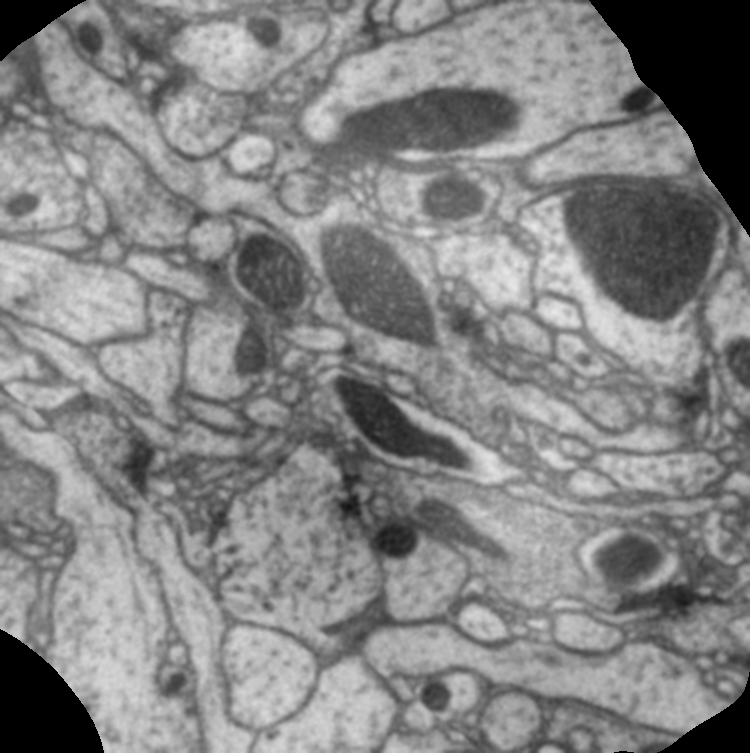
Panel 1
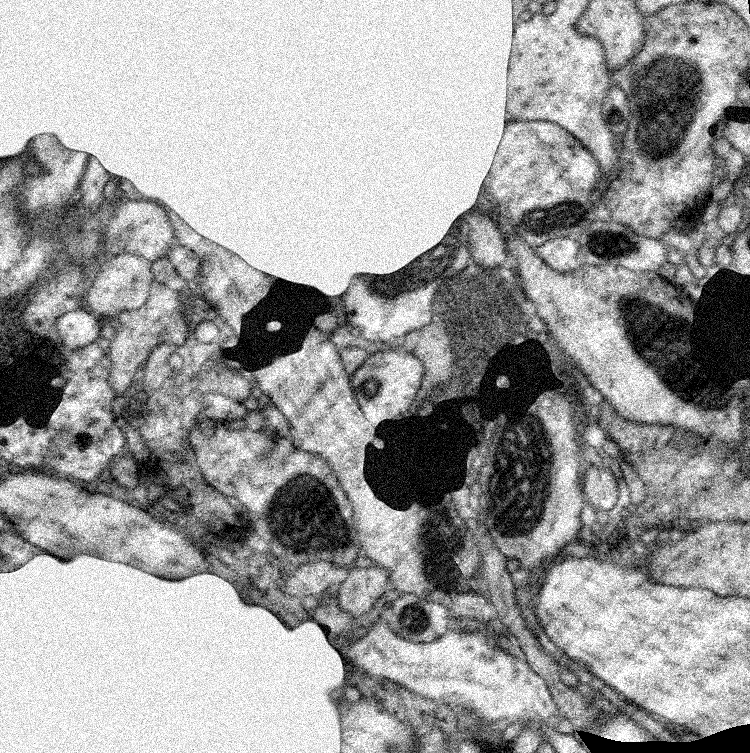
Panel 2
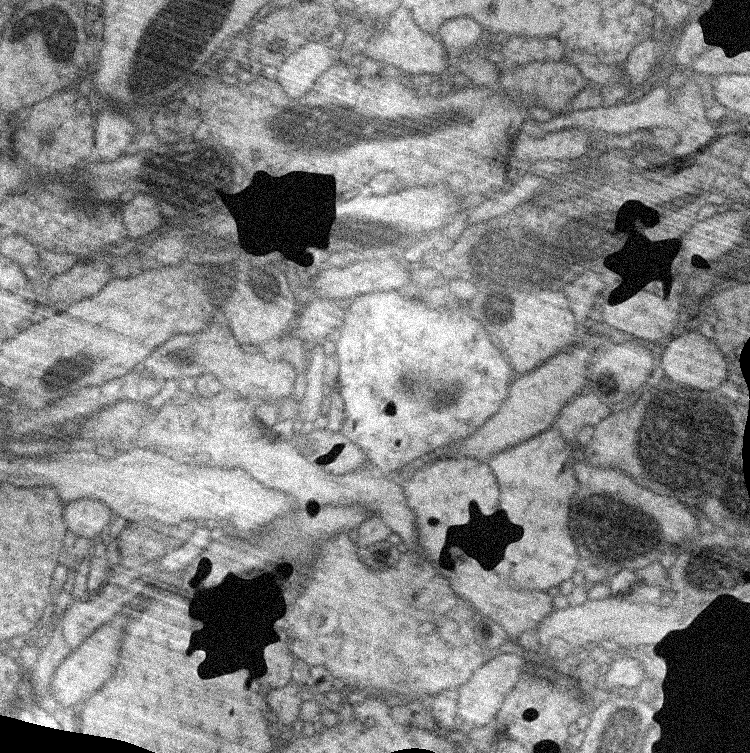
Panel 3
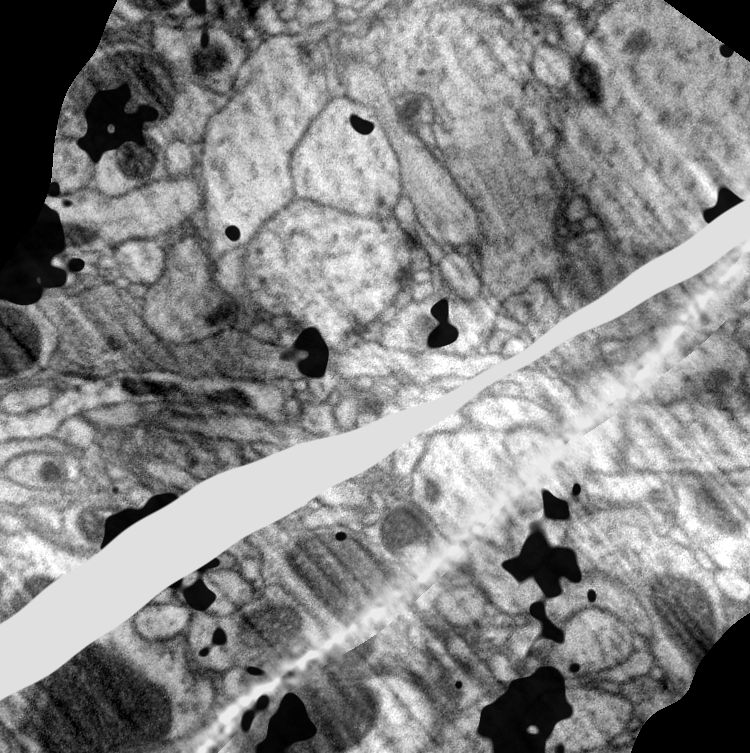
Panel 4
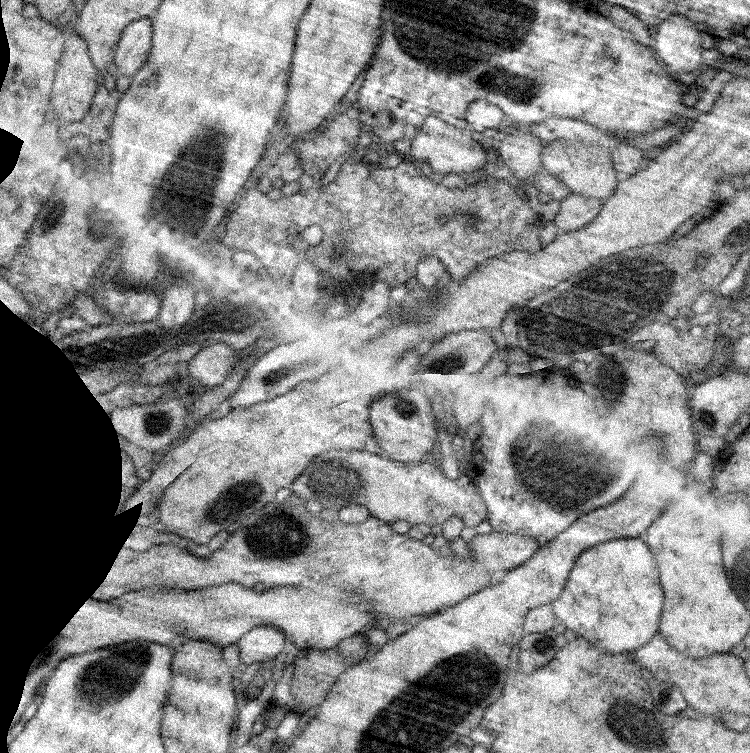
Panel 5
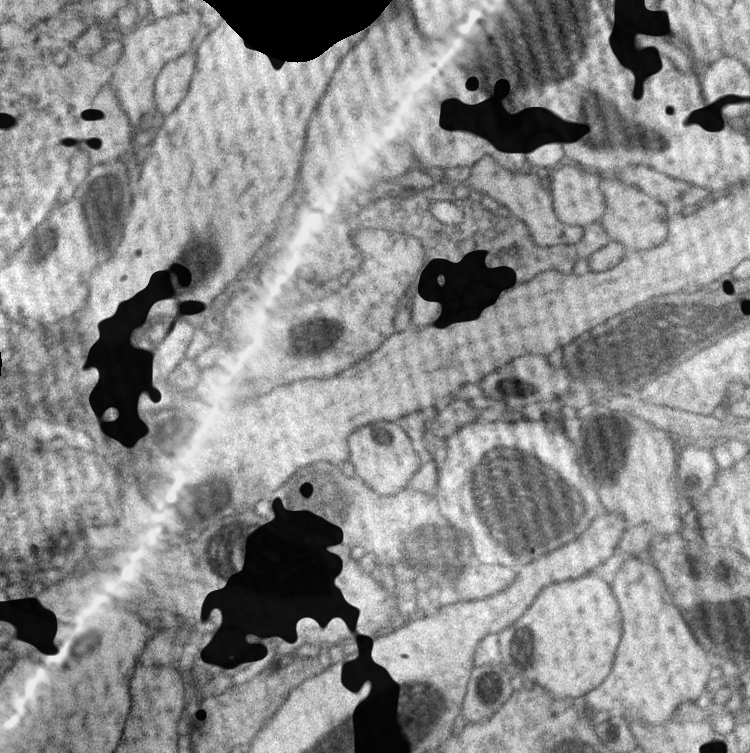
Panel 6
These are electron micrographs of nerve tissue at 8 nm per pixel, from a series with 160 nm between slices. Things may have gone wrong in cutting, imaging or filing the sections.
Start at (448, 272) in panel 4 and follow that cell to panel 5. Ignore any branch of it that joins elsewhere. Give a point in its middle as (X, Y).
(500, 552)

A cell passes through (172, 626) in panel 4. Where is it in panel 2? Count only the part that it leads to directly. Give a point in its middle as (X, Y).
(79, 328)

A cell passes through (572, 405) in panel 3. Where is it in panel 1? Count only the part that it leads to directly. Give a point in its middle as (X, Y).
(419, 716)

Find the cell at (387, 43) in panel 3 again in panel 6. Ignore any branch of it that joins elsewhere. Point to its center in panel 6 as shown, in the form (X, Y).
(521, 193)

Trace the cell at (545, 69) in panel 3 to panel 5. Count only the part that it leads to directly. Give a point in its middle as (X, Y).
(591, 171)

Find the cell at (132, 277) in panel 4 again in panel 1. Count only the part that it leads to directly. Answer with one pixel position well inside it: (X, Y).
(477, 621)

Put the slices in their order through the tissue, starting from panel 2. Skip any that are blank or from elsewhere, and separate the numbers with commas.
2, 6, 5, 3, 1, 4

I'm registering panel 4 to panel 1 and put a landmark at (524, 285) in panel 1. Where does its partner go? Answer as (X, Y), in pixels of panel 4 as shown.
(194, 626)

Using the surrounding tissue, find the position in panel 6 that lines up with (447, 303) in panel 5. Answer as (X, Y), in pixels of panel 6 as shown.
(490, 336)

